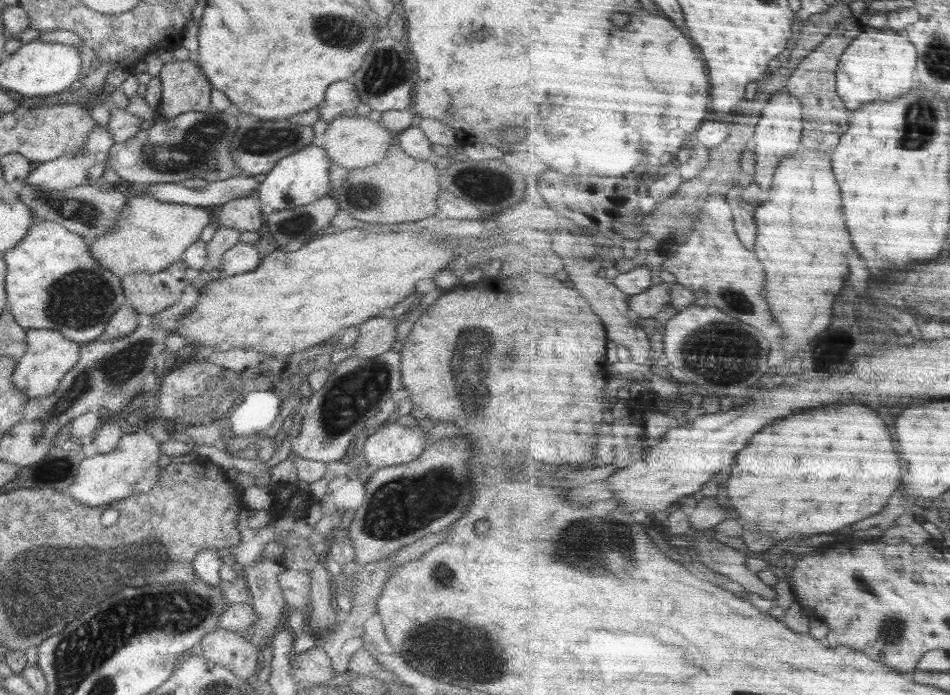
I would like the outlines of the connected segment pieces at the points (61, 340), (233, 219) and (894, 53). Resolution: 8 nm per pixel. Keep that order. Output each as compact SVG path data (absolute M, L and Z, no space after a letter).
M27 329L26 351L16 360L16 366L12 375L12 382L16 390L20 390L28 399L42 398L48 394L57 392L64 374L70 372L78 364L80 344L71 342L61 332L48 329Z
M257 194L233 199L220 208L220 212L213 216L215 225L240 232L262 229L265 217L263 216Z
M867 25L864 34L856 38L842 57L839 66L839 94L850 110L860 110L864 104L870 104L876 100L898 100L910 94L912 88L916 86L917 80L914 78L918 76L919 60L919 50L906 31L898 32L890 28L872 28Z

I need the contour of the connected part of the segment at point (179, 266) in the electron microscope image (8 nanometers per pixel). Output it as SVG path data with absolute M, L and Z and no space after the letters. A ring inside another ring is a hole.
M180 260L158 273L128 274L125 278L120 279L122 290L129 306L132 306L138 314L154 315L176 304L179 302L186 287L191 286L191 282L188 280L185 272L186 270L186 264Z

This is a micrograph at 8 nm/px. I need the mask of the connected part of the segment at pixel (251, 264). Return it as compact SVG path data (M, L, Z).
M239 241L223 254L221 278L251 272L259 266L261 260L258 250L252 244Z

